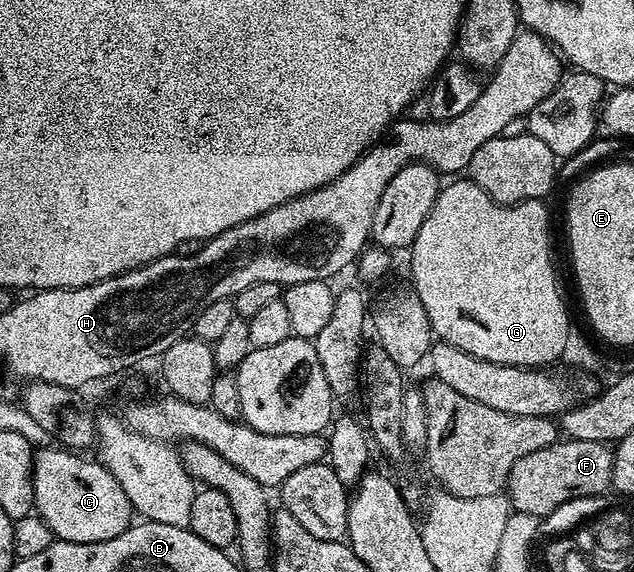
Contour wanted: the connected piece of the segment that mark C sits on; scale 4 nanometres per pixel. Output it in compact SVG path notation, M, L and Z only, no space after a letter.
M51 446L55 448L40 447L35 453L35 507L34 511L49 526L52 537L55 540L64 540L65 542L77 542L78 544L92 544L93 542L106 542L109 538L117 538L126 528L131 527L133 523L133 509L129 498L125 498L125 490L121 490L121 482L109 474L109 470L98 459L86 460L86 455L80 454L75 450L68 450L62 446Z

